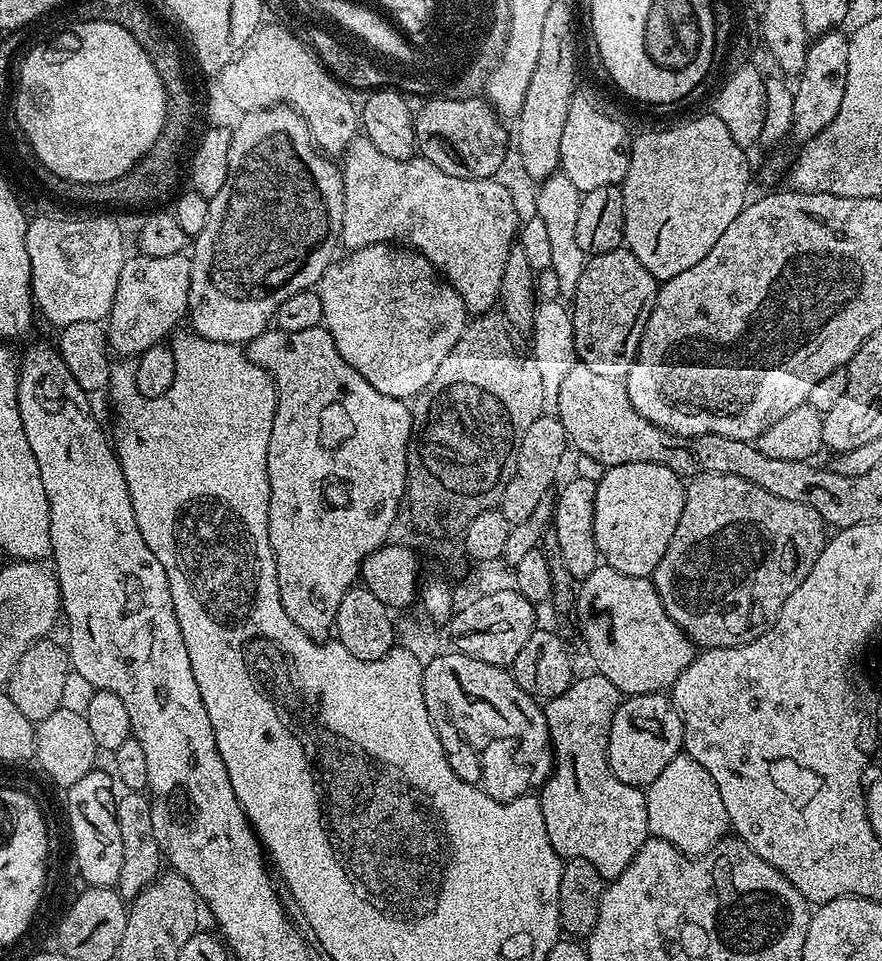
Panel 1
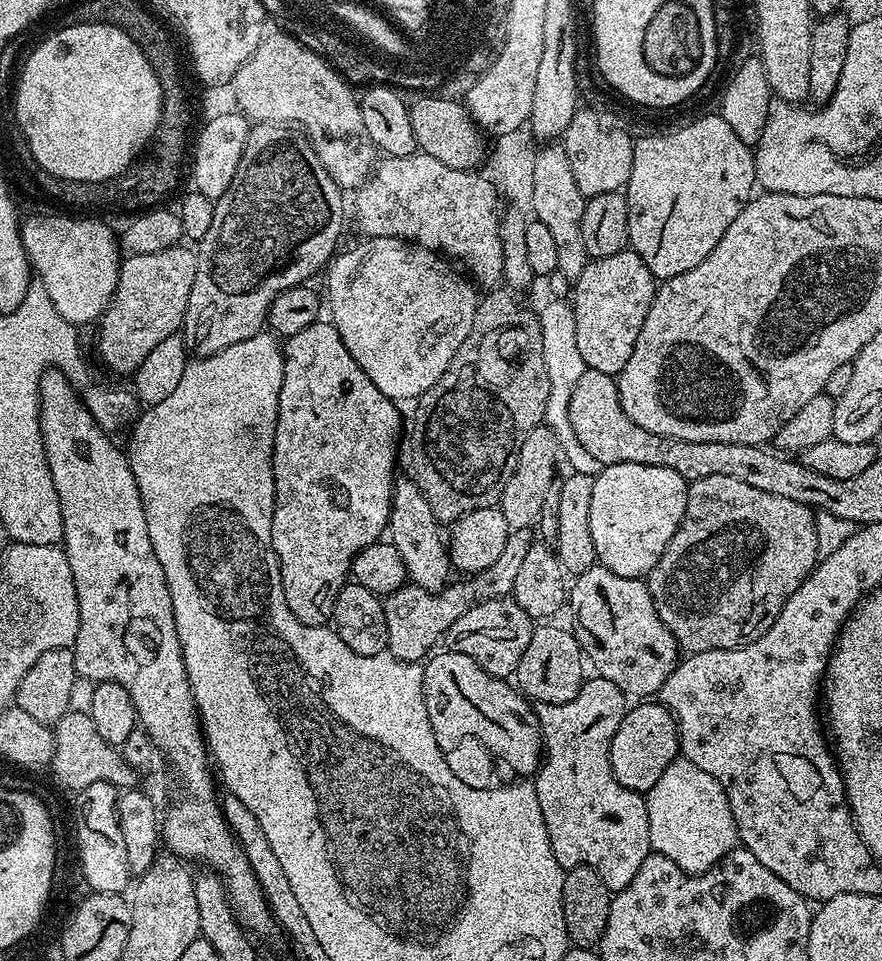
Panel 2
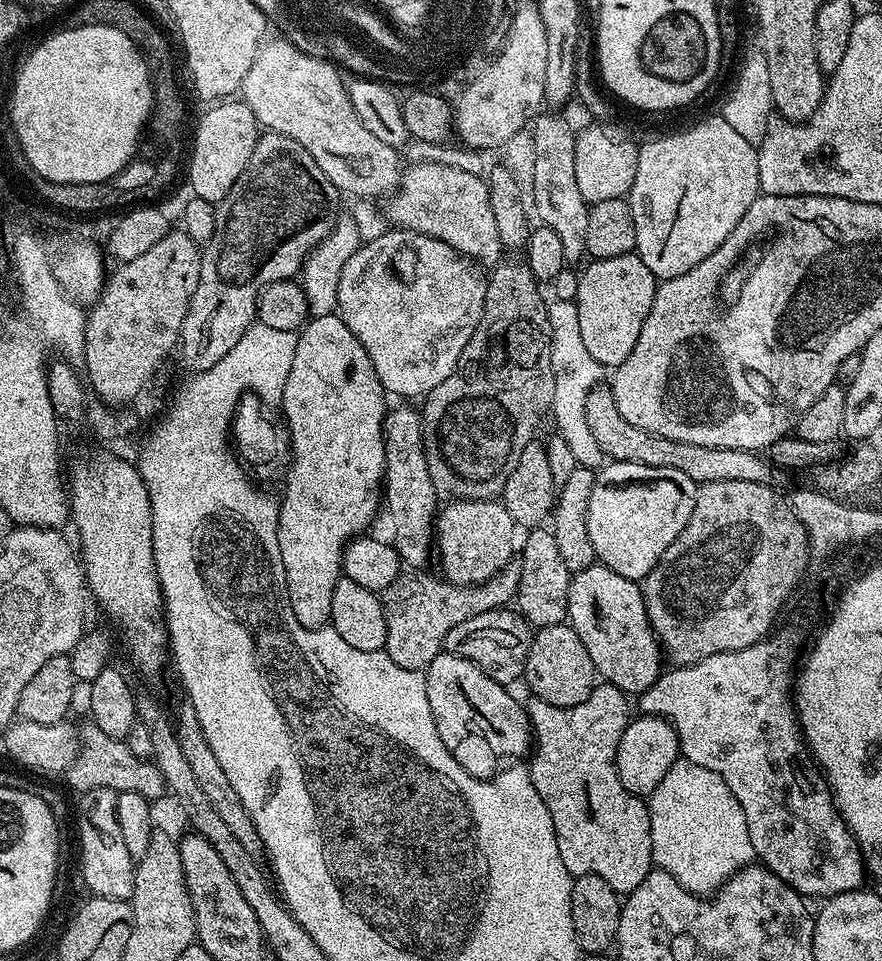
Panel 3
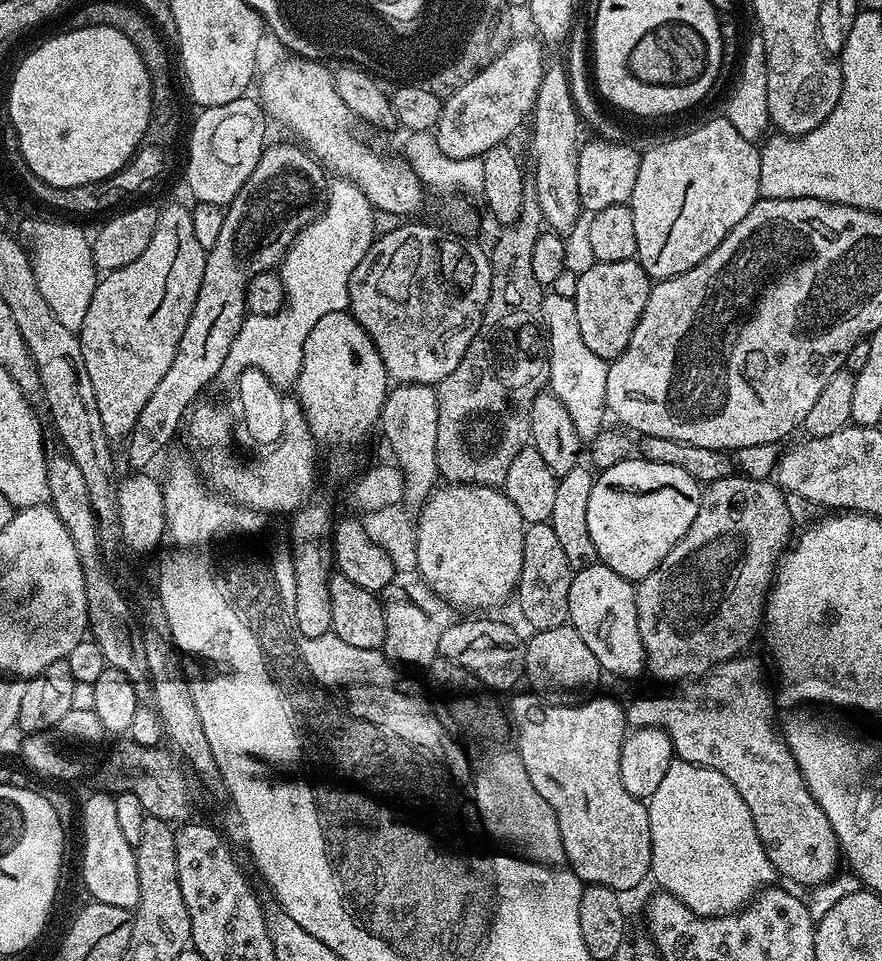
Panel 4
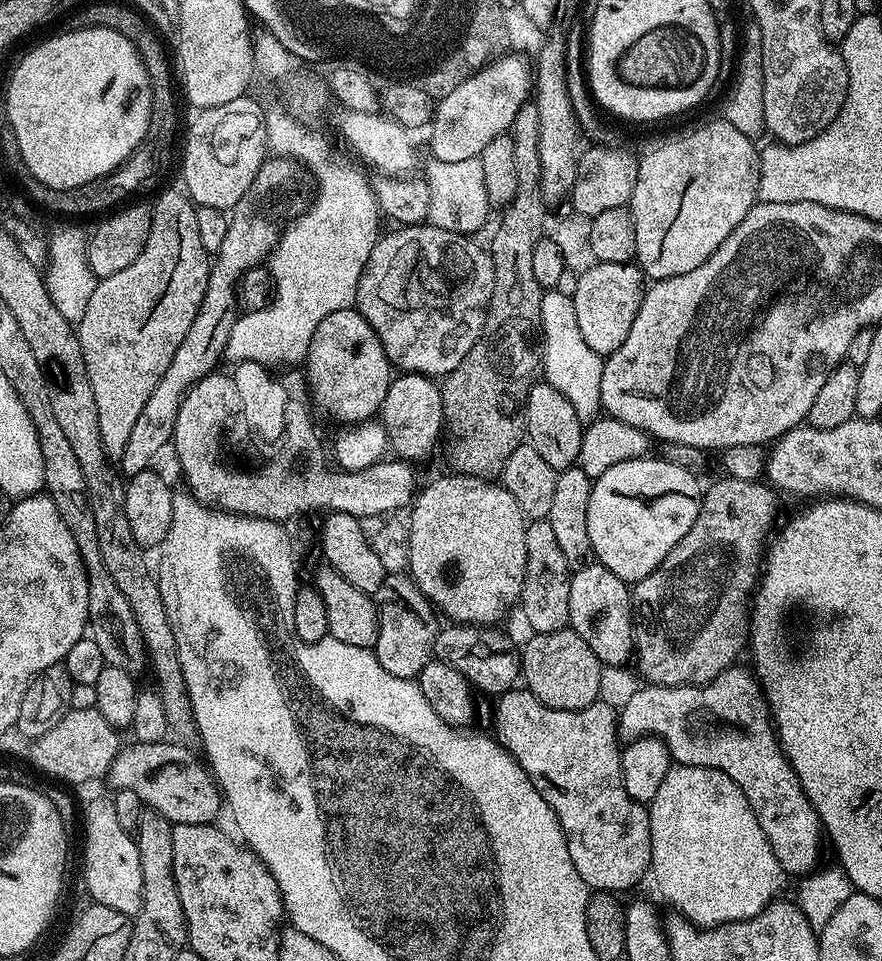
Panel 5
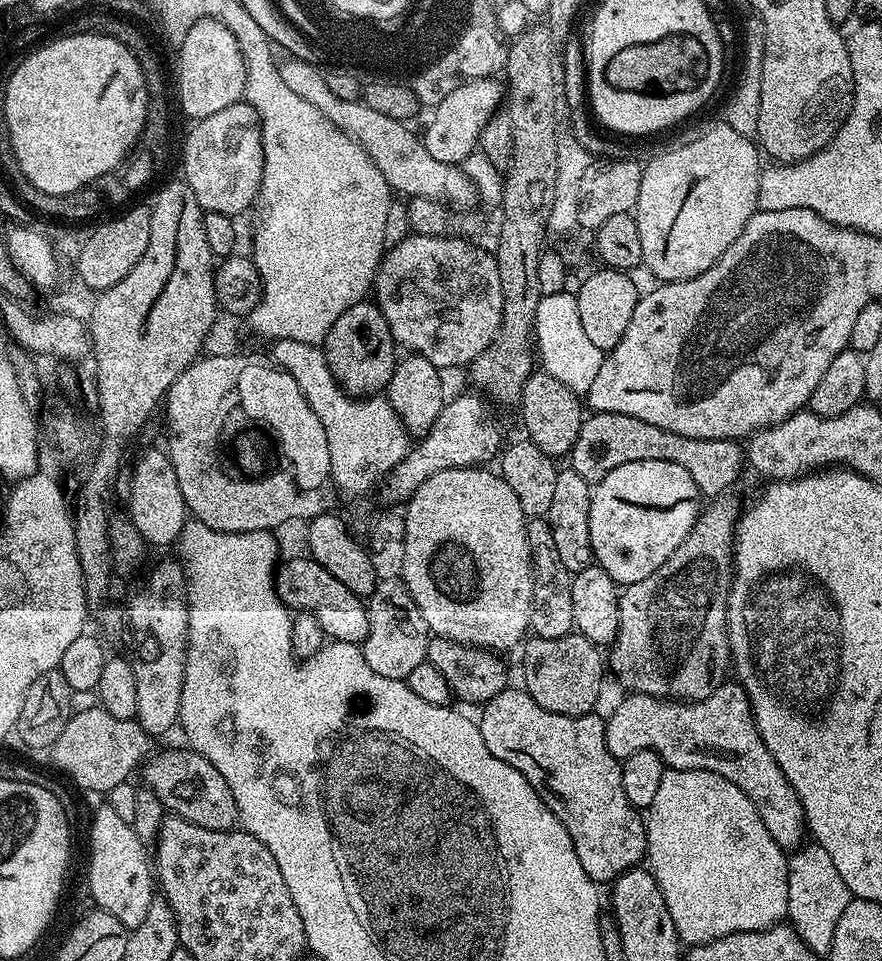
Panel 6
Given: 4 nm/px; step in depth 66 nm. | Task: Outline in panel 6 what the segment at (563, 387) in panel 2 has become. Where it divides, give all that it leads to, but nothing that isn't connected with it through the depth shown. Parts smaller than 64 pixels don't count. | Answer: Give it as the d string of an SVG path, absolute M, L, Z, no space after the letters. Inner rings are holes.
M559 292L549 296L541 296L536 311L536 327L534 329L534 348L543 371L549 372L559 382L568 386L577 394L587 394L594 383L598 370L602 370L605 352L586 335L582 326L582 318L578 314L578 302L574 294Z

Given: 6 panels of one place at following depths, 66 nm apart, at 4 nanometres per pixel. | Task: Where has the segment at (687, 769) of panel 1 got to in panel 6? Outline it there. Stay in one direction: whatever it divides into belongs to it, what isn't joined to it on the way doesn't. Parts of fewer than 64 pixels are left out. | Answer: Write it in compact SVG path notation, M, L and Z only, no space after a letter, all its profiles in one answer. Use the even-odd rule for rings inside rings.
M665 767L654 802L646 809L646 827L646 864L658 882L658 890L662 890L662 898L666 898L666 910L670 910L670 918L674 918L676 932L685 945L709 944L739 932L761 932L787 917L789 857L770 838L770 830L758 818L754 802L722 774Z

